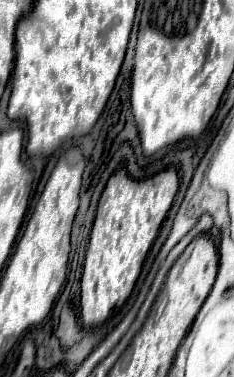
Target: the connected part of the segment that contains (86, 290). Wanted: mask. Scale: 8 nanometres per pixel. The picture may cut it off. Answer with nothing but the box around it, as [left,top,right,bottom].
[81,166,179,325]

